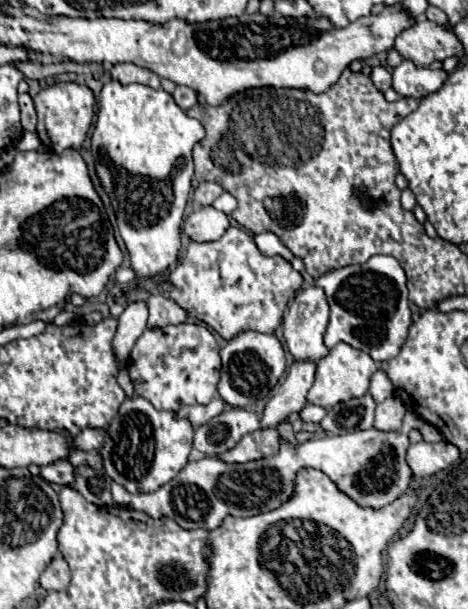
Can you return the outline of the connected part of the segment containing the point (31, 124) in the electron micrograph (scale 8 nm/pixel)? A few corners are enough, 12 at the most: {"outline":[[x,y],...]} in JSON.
{"outline":[[29,94],[19,96],[21,126],[29,132],[37,128],[35,104]]}

